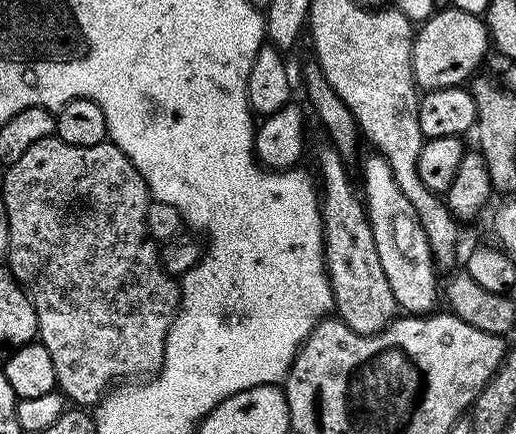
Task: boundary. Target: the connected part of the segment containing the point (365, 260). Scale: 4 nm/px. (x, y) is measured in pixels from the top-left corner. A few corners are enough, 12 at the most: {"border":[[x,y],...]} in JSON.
{"border":[[333,146],[318,154],[337,317],[378,334],[400,309],[363,199]]}

